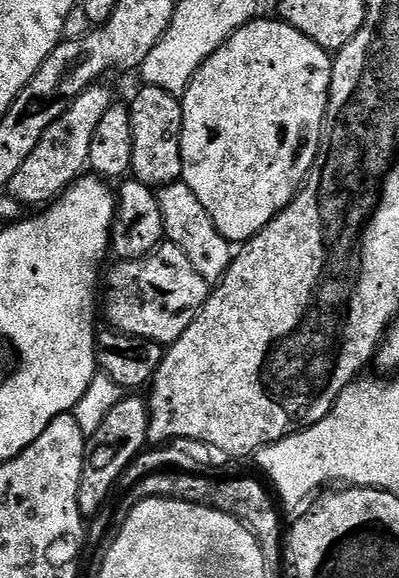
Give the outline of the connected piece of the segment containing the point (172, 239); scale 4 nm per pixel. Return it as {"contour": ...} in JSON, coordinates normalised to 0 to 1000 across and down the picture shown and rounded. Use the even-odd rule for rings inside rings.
{"contour":[[[454,311],[398,324],[396,341],[419,417],[466,436],[476,457],[486,457],[486,471],[496,471],[506,484],[526,491],[556,486],[581,455],[586,426],[551,407],[546,394],[536,394],[536,381],[526,381],[516,360],[496,353],[496,339],[486,339],[486,332],[476,332],[476,325]]]}

